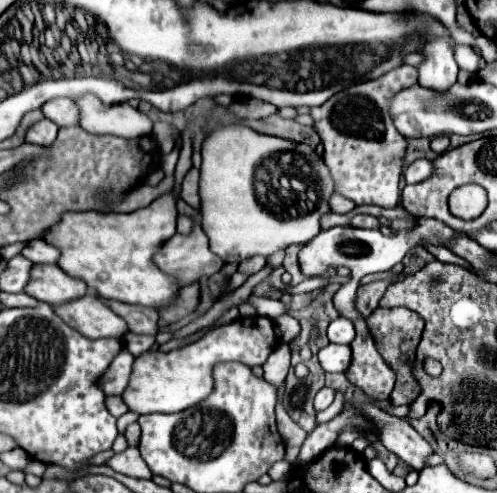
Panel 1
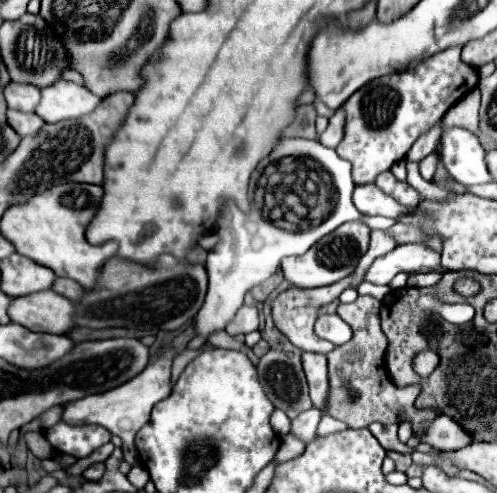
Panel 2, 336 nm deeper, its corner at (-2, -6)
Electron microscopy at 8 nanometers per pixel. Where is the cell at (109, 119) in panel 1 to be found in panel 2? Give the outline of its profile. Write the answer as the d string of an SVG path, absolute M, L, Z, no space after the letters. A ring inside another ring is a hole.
M58 80L50 88L42 90L42 100L36 114L46 122L62 122L94 112L100 102L102 98L94 96L88 88L82 88L74 82Z

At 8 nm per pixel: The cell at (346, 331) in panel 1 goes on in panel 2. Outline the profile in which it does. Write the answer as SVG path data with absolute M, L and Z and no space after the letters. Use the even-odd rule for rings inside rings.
M326 314L316 320L316 334L324 340L330 340L334 346L340 346L352 338L350 326L338 314Z

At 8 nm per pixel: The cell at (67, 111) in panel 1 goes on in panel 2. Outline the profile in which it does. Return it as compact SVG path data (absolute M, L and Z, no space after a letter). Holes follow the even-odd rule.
M10 84L6 86L6 102L8 108L20 110L20 112L36 112L36 106L40 104L40 90L30 84Z

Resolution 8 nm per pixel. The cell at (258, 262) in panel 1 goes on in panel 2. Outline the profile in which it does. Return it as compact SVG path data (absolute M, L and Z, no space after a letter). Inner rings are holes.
M244 304L236 316L228 322L226 326L226 332L230 336L236 336L236 334L248 334L252 330L258 330L258 310L256 306L248 306Z

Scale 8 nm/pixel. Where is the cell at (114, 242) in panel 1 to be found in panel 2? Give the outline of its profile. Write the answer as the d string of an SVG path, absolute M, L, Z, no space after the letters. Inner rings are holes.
M58 184L58 188L50 188L50 192L34 196L30 204L10 208L10 212L6 212L2 218L2 236L16 246L16 252L34 260L36 264L52 268L56 276L72 278L84 290L94 288L98 284L102 264L118 252L118 242L94 246L86 240L86 228L94 220L102 196L102 186L96 184Z

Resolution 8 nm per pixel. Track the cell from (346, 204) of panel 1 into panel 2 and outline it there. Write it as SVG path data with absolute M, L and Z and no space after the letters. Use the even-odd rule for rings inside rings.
M376 184L356 186L354 204L362 214L386 216L386 218L392 218L392 220L398 220L400 216L412 212L412 208L402 208L398 202L390 200L390 196L386 196L384 192L378 192Z

